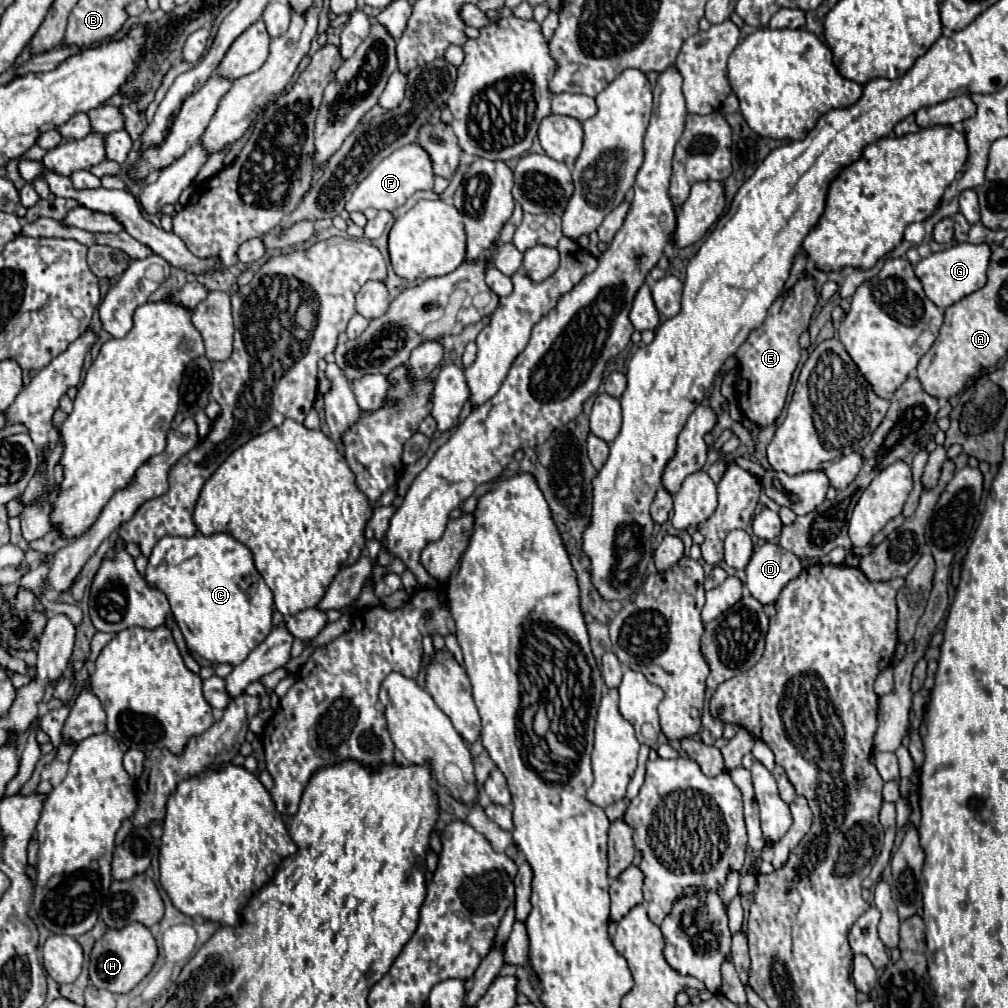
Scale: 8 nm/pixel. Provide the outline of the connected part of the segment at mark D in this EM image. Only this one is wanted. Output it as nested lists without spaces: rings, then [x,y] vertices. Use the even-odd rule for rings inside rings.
[[[774,542],[756,546],[746,566],[746,586],[760,604],[774,604],[780,590],[802,572],[794,554]]]

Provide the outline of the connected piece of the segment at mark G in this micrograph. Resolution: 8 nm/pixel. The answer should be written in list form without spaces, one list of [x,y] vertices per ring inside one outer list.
[[[956,244],[948,250],[934,252],[928,258],[922,258],[914,272],[916,278],[922,282],[926,296],[938,306],[938,308],[948,308],[960,298],[980,290],[986,284],[986,268],[990,262],[990,246],[988,244]]]

